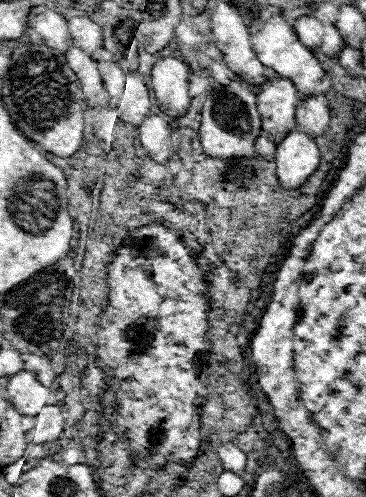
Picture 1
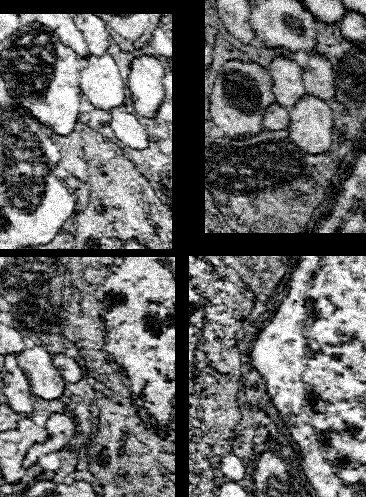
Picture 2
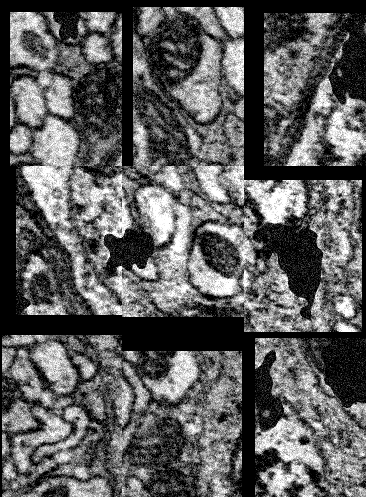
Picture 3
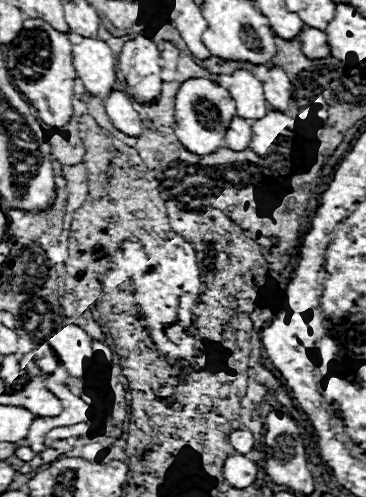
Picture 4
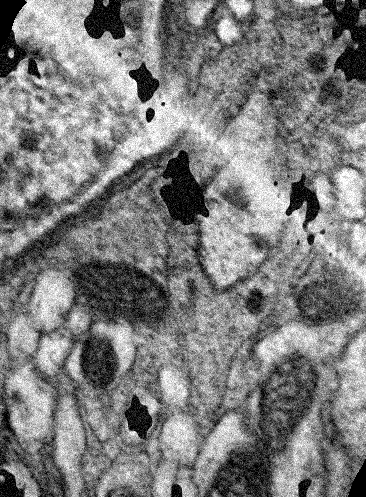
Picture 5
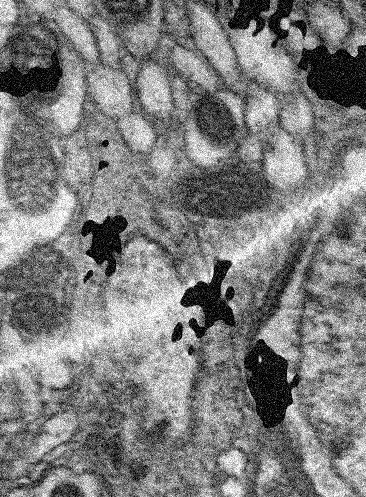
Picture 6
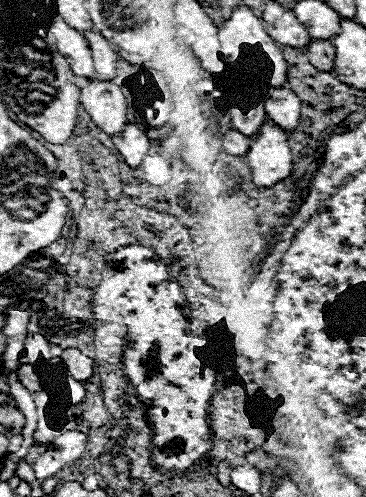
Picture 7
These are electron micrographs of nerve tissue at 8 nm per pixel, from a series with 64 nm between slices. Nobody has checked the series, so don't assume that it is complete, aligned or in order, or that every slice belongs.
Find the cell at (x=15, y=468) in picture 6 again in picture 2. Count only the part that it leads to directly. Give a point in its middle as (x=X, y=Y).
(x=10, y=447)

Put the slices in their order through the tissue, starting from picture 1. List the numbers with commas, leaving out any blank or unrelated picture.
1, 7, 6, 5, 2, 3, 4

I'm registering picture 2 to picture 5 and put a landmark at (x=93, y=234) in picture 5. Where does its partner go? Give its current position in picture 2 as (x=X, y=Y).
(x=300, y=210)

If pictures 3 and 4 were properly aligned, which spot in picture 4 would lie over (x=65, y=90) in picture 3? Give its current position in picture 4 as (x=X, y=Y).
(x=285, y=92)

